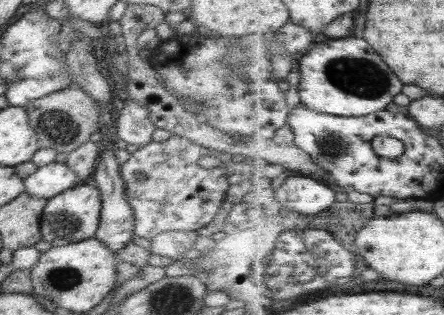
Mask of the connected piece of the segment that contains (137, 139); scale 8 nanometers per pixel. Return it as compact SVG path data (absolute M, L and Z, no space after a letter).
M122 103L119 104L119 116L112 126L114 130L114 136L116 140L123 140L127 145L139 145L143 146L152 142L151 133L155 130L153 124L147 118L148 112L145 108L141 108L138 104L134 103Z

